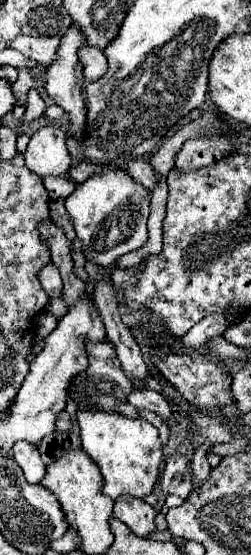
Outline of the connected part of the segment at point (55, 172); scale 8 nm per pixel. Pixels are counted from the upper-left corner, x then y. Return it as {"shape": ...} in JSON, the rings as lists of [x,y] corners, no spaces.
{"shape":[[[46,126],[32,134],[24,152],[26,166],[38,176],[62,176],[70,168],[70,154],[66,150],[64,126]]]}

